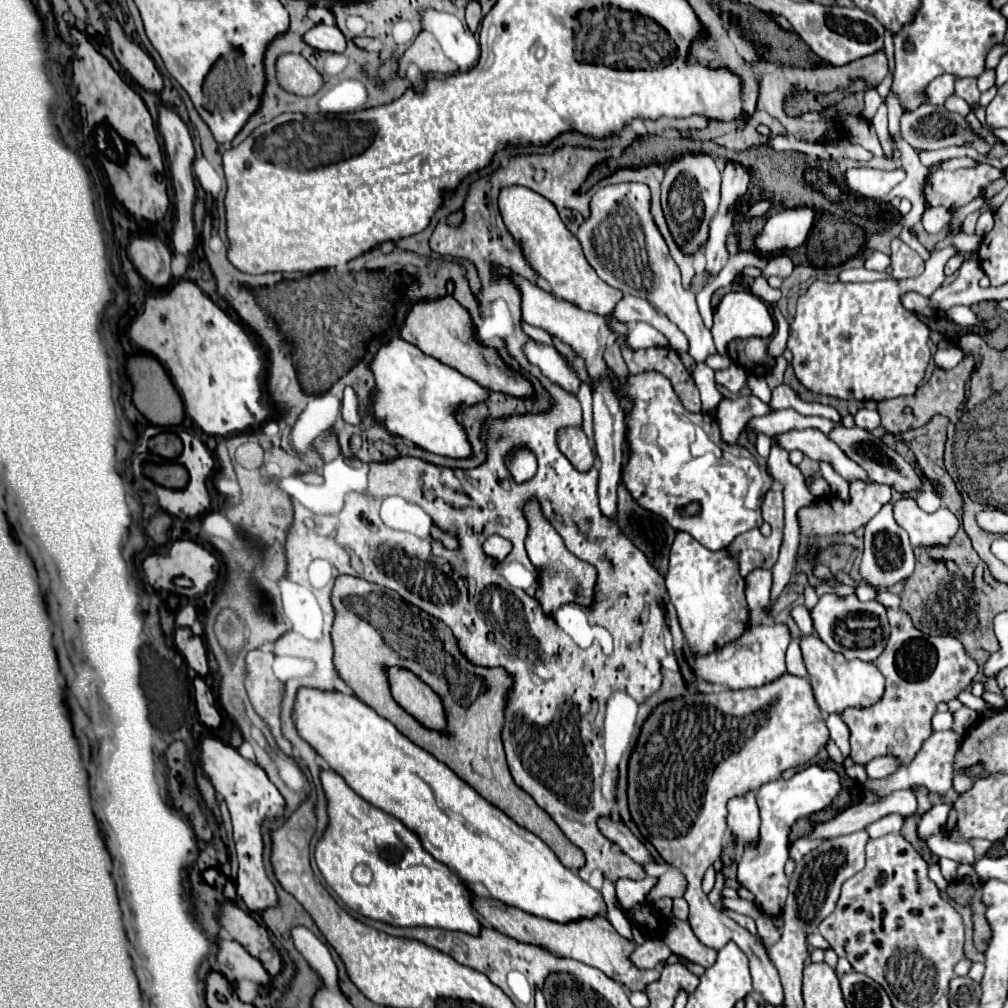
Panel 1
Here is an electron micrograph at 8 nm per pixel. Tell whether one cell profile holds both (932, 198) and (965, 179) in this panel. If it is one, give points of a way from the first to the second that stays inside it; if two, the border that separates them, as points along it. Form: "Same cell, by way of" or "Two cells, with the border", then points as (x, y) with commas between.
Same cell, by way of (949, 193)

